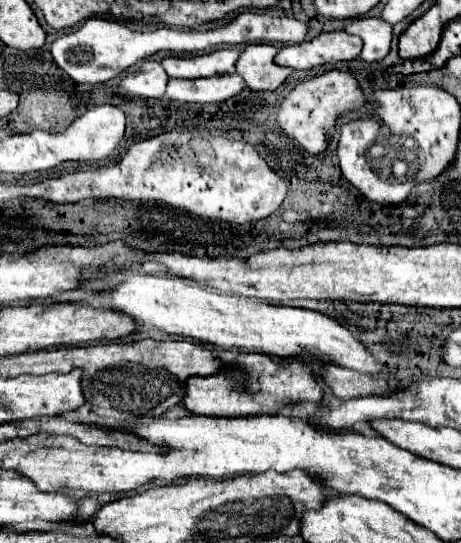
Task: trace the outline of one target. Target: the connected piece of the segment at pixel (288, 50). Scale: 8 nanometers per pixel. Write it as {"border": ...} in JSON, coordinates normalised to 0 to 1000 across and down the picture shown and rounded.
{"border":[[[748,57],[696,61],[675,76],[649,83],[618,83],[597,105],[601,120],[631,127],[679,127],[701,116],[766,112],[783,98],[783,72]]]}

